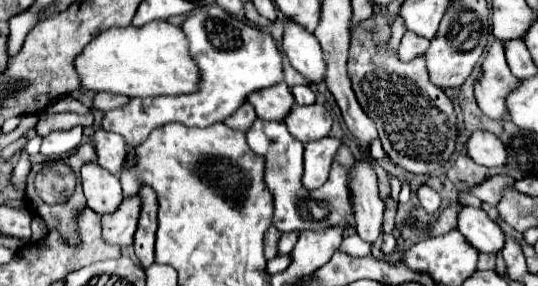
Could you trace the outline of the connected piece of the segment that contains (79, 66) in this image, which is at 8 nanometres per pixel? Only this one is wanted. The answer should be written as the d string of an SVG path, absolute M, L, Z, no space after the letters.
M154 21L146 27L110 27L92 39L74 61L80 89L110 91L126 97L182 95L196 91L198 67L188 53L184 33L168 21Z

